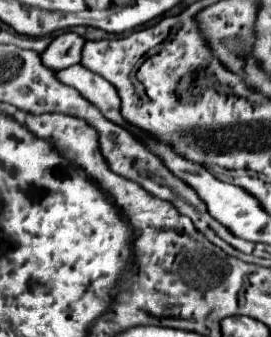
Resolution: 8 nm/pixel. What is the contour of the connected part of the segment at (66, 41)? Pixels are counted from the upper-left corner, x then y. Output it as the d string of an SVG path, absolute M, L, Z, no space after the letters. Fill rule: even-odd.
M65 32L53 38L53 42L47 46L47 50L41 54L43 64L51 70L63 70L73 64L79 64L81 50L85 40L75 32Z

